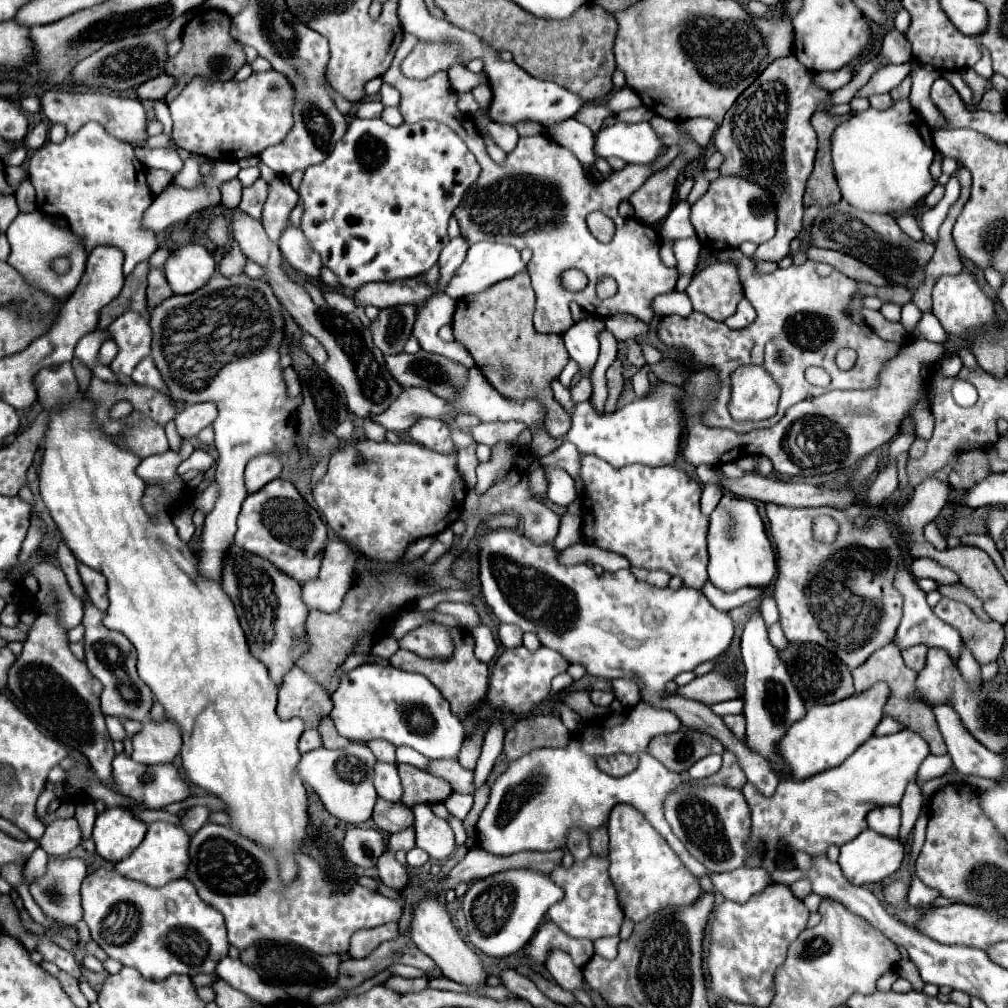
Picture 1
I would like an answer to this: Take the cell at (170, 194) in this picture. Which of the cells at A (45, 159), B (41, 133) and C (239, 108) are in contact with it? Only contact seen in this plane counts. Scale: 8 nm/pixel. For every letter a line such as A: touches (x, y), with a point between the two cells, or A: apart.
A: touches (143, 218)
B: apart
C: touches (225, 160)

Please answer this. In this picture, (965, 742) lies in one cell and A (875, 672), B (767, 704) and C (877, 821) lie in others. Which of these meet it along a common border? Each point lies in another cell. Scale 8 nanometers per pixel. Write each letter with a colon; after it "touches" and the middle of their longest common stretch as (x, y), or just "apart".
A: touches (939, 730)
B: apart
C: apart

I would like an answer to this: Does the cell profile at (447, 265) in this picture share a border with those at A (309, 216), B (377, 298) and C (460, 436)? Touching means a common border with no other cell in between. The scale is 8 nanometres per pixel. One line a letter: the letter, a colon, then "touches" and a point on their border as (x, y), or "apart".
A: touches (441, 250)
B: touches (437, 280)
C: apart

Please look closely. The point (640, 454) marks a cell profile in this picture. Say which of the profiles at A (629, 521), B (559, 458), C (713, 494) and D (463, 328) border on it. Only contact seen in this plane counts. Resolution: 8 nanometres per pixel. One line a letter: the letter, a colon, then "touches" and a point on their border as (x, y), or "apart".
A: touches (625, 465)
B: touches (575, 445)
C: apart
D: touches (569, 428)

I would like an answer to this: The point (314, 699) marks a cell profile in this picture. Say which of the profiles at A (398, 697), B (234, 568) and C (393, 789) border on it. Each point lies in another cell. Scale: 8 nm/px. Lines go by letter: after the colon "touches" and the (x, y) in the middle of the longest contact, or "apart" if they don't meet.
A: touches (331, 703)
B: touches (285, 673)
C: apart

